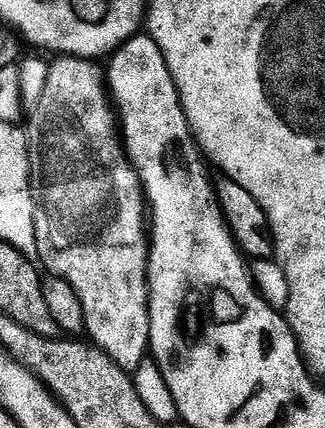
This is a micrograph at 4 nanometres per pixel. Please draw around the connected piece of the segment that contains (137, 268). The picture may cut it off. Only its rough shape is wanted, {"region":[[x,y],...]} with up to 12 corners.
{"region":[[56,57],[39,258],[124,371],[150,351],[146,200],[106,75]]}

